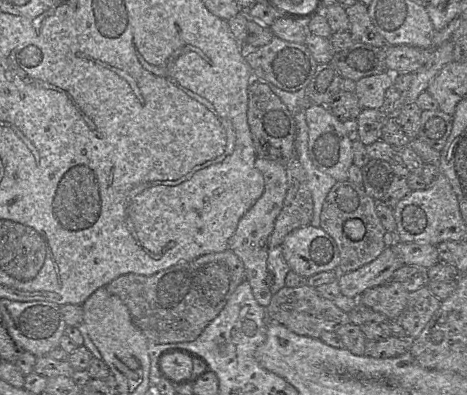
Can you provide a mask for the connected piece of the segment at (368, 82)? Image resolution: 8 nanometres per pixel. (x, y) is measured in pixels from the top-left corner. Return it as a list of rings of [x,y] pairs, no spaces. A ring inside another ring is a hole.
[[[383,72],[356,83],[355,96],[362,110],[380,111],[386,90],[393,85],[394,74]]]

